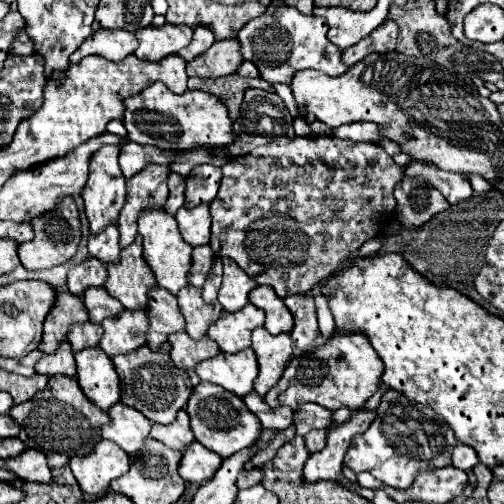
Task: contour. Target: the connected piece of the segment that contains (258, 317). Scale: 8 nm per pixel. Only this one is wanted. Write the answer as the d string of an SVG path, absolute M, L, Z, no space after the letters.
M247 304L239 312L223 312L221 318L209 328L207 336L219 344L223 352L235 354L251 346L251 332L263 326L265 312L257 306Z

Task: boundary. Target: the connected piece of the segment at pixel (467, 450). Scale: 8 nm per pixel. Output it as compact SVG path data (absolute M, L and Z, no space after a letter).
M457 444L453 450L453 466L459 470L471 470L479 462L477 452L467 444Z

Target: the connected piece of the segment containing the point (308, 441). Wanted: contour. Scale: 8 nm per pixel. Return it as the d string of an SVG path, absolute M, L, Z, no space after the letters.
M311 430L305 436L305 446L309 448L309 452L319 452L321 448L325 448L325 438L327 438L327 430Z

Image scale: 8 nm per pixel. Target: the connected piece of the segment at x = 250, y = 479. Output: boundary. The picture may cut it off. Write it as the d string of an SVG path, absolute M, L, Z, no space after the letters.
M253 468L251 472L241 472L239 478L237 478L237 486L239 488L249 488L249 486L255 486L263 480L263 470L261 468Z

